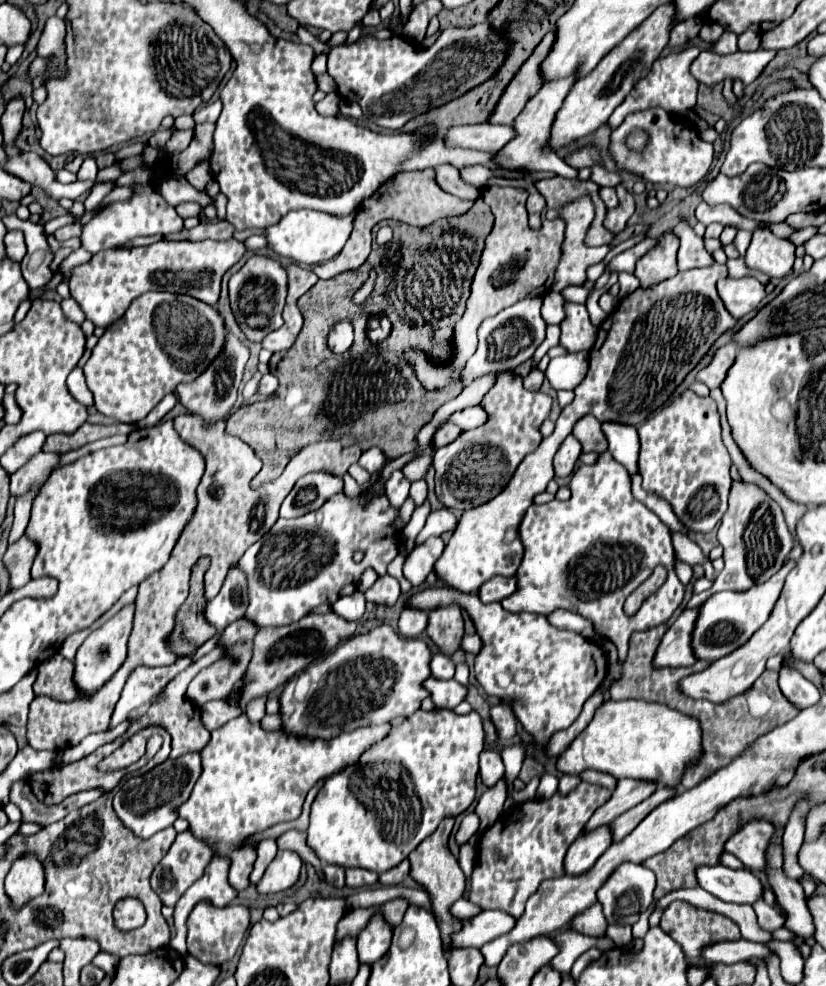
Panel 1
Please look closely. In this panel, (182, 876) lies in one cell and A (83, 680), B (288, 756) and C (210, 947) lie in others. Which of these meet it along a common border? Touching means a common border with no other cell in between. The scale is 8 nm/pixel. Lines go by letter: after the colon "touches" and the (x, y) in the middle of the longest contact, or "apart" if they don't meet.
A: apart
B: touches (201, 842)
C: apart

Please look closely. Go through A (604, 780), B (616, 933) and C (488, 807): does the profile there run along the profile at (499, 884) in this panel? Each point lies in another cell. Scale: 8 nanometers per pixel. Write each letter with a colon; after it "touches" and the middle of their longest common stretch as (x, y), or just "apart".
A: touches (597, 785)
B: apart
C: touches (492, 823)

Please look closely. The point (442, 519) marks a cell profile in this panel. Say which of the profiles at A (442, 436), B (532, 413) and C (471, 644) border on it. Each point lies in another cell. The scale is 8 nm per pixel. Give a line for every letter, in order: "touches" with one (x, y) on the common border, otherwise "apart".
A: apart
B: touches (449, 508)
C: apart

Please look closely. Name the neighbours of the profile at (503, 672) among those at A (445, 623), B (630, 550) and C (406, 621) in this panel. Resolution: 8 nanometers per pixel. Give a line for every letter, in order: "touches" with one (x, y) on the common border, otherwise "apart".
A: touches (445, 604)
B: touches (522, 611)
C: touches (417, 608)

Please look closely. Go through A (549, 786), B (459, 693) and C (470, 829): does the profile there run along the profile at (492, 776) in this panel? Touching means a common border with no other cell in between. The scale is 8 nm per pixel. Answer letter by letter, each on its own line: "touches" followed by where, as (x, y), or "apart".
A: apart
B: apart
C: apart

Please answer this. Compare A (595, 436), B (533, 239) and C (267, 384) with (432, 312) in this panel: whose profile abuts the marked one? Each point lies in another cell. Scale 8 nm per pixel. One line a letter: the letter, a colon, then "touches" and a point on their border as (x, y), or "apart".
A: apart
B: touches (471, 281)
C: touches (278, 382)

